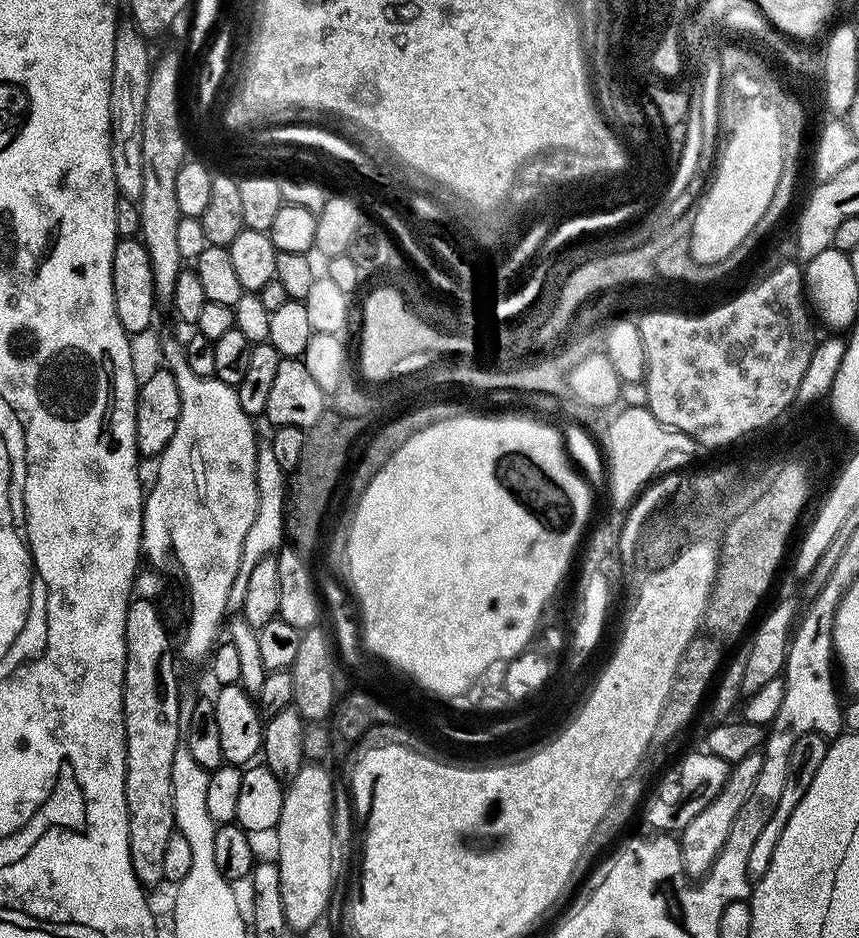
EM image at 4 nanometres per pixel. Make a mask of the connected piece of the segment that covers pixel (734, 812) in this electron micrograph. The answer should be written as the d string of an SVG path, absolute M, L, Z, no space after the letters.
M760 750L746 754L741 761L733 763L726 786L720 791L718 798L714 798L714 802L710 802L710 806L706 806L706 810L702 810L702 814L698 814L698 818L694 818L694 822L690 822L690 826L686 826L684 831L679 833L682 862L689 877L702 878L712 868L712 863L718 858L726 838L730 838L730 830L734 826L734 818L738 818L738 810L742 810L750 793L755 789L756 779L763 765L764 754Z

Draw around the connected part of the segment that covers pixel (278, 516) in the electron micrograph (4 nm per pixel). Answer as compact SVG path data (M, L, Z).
M264 446L256 454L256 485L258 486L258 510L254 514L254 526L246 533L242 562L238 566L238 578L234 578L234 586L230 586L227 606L232 612L239 611L246 595L246 584L254 566L263 559L271 557L286 540L286 473L274 458L274 450Z

